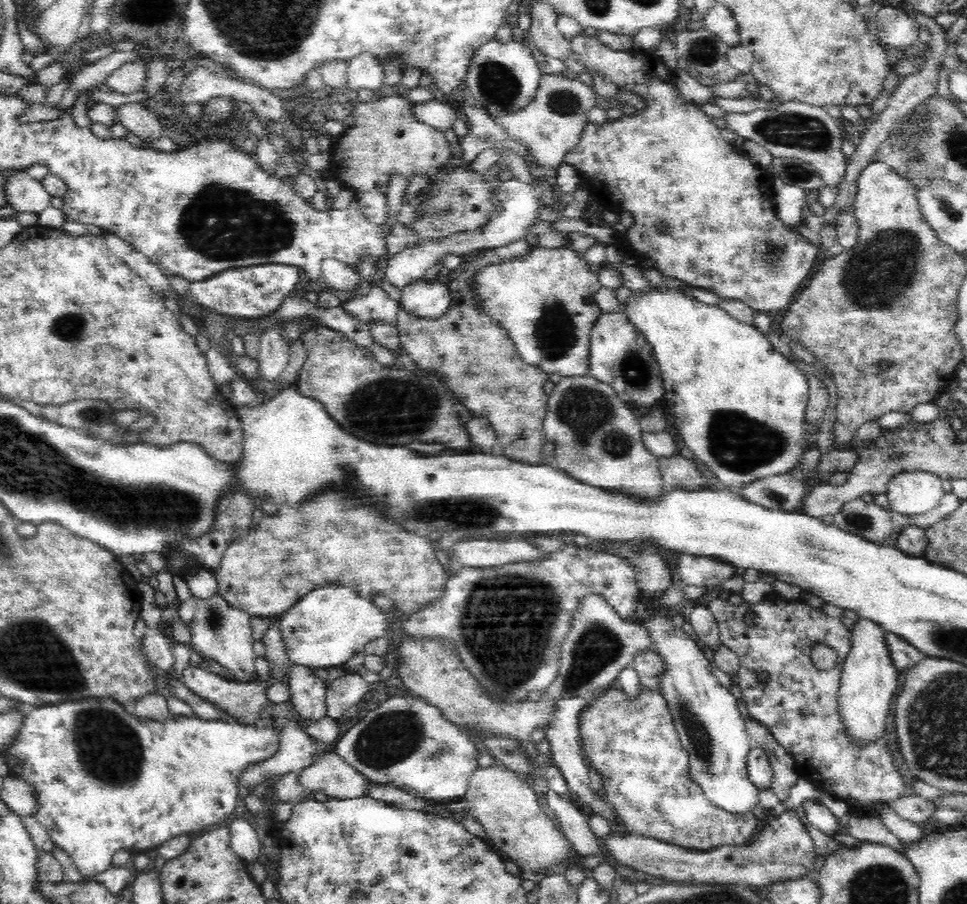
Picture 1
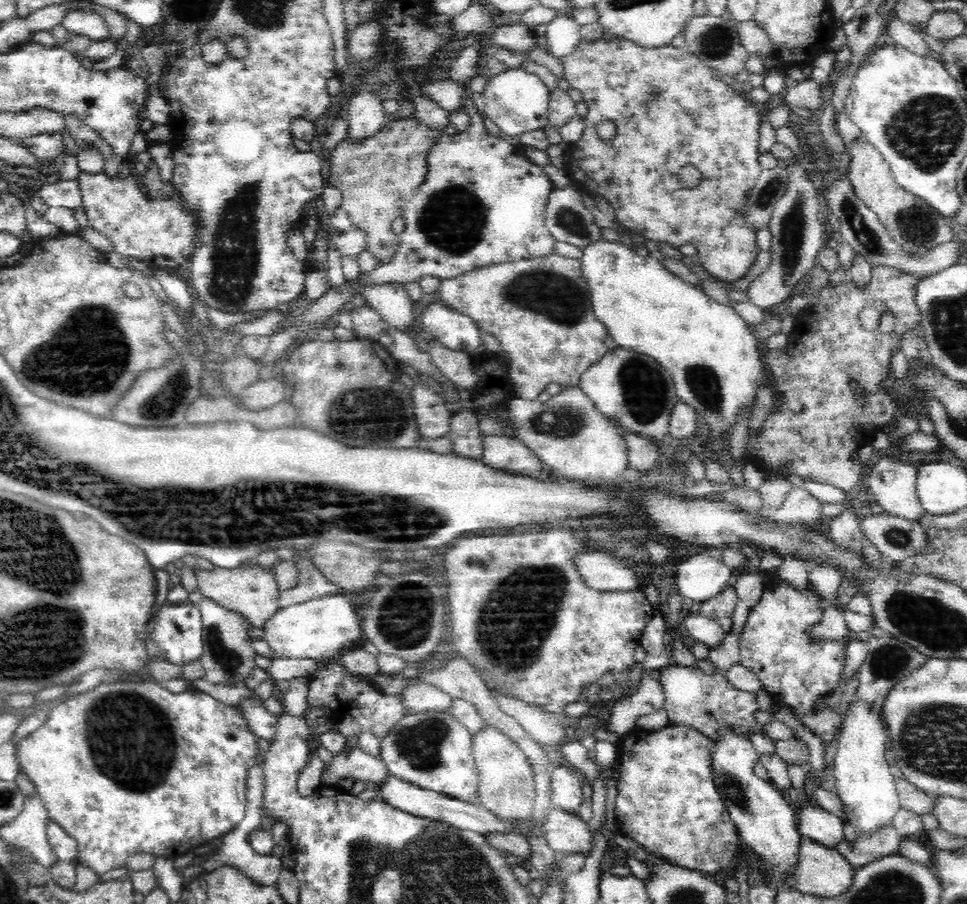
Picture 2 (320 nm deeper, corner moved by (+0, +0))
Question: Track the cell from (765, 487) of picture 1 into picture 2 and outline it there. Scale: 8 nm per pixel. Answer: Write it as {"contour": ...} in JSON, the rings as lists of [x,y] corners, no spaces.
{"contour":[[[793,486],[780,508],[765,507],[763,514],[774,524],[817,525],[822,516],[823,504],[802,487]]]}

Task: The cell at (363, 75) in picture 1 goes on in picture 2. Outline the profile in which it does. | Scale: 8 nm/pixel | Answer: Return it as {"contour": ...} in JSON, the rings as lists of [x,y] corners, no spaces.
{"contour":[[[372,92],[356,95],[349,101],[348,107],[348,114],[346,117],[349,126],[347,138],[352,142],[362,142],[362,140],[374,136],[374,134],[382,128],[382,124],[387,120],[386,118],[388,118],[388,115],[384,112],[384,108],[382,107],[382,98],[378,99]]]}

